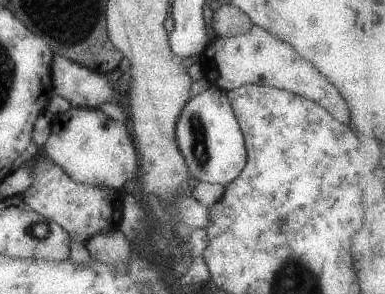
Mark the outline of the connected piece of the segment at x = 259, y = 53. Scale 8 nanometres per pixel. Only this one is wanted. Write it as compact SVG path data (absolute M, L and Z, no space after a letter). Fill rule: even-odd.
M253 24L243 33L210 39L198 56L198 62L208 82L223 91L246 83L256 83L308 98L330 112L330 116L334 116L334 120L338 120L340 124L346 124L350 118L347 104L338 90L312 64L308 64L293 46L280 42L279 38L272 36L265 28Z

